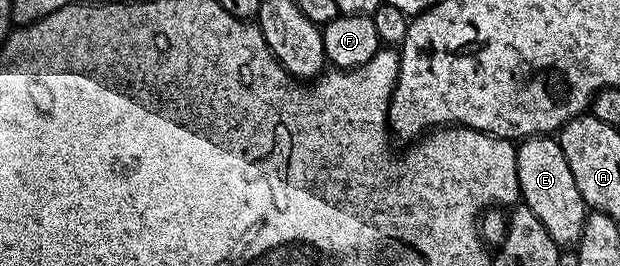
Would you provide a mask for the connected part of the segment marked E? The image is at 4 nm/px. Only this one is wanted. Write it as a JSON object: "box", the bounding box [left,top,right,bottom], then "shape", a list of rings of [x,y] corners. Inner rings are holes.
{"box":[516,135,586,246],"shape":[[[552,135],[525,137],[516,145],[516,153],[523,204],[538,215],[538,223],[550,231],[550,239],[554,239],[557,245],[575,246],[582,235],[586,206],[578,191],[578,183],[574,183],[574,175],[570,175],[570,163],[566,163],[566,155],[562,155],[559,140]]]}

